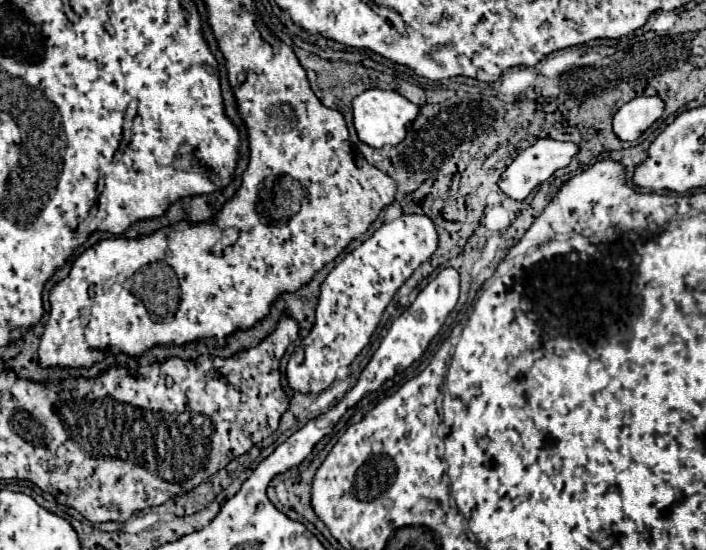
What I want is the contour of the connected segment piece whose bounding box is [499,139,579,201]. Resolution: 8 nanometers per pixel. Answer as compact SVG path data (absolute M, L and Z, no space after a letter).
M539 139L535 145L521 151L515 157L515 161L503 171L503 175L499 179L499 189L507 197L511 197L515 201L523 201L535 187L539 187L543 181L547 181L557 169L567 167L577 151L579 151L579 147L575 143L563 143L563 141L555 141L555 139Z

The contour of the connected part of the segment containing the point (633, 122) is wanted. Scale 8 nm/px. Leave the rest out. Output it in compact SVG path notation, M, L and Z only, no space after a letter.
M635 97L613 115L613 133L621 141L639 139L663 113L659 97Z

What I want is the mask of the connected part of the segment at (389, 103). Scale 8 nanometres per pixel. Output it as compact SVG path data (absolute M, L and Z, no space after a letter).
M369 89L365 93L361 93L359 97L353 99L353 125L355 131L359 135L359 139L373 147L385 147L385 145L395 145L399 141L405 139L409 125L413 123L413 119L417 117L419 107L413 105L411 101L407 101L405 97L401 97L395 91L381 91L381 89Z

